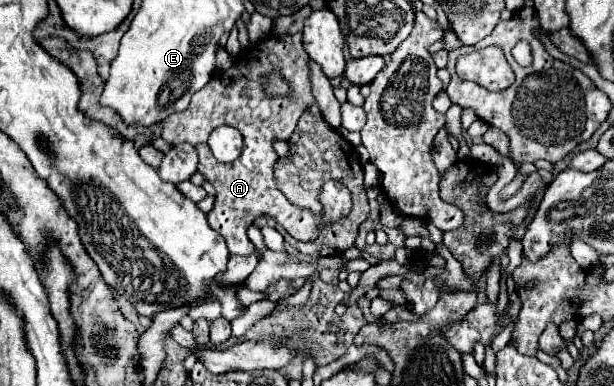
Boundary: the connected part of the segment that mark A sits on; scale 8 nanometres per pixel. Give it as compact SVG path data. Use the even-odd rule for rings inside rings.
M302 34L284 36L284 38L266 38L262 44L252 44L248 50L250 64L240 66L234 64L230 70L220 72L212 78L208 86L194 94L194 102L190 108L198 108L198 116L218 116L220 124L236 126L244 136L242 158L232 164L218 162L208 144L200 142L198 146L198 172L206 176L206 180L216 188L216 204L208 214L208 224L220 232L228 244L230 254L252 254L254 244L248 240L248 226L260 216L274 218L290 236L296 240L314 240L322 226L336 222L347 216L352 208L350 191L341 182L329 180L324 184L319 196L323 203L321 218L312 216L310 210L300 210L290 204L288 198L274 186L274 164L278 162L278 154L274 150L276 140L288 140L300 116L316 102L308 78L308 54L304 52ZM274 70L282 74L282 78L290 84L288 96L268 96L264 92L264 78L268 78ZM198 96L198 102L196 102Z

